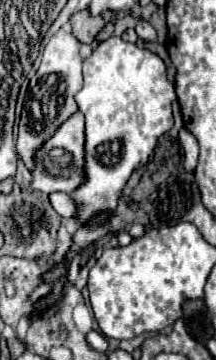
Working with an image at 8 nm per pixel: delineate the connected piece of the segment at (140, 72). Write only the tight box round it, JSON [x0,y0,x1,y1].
[71,36,175,226]

